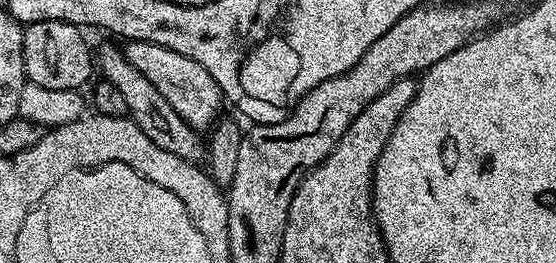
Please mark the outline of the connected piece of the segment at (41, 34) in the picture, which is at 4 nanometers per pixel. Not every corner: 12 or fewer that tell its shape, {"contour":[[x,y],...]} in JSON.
{"contour":[[75,23],[24,27],[24,73],[46,89],[80,91],[94,51]]}

